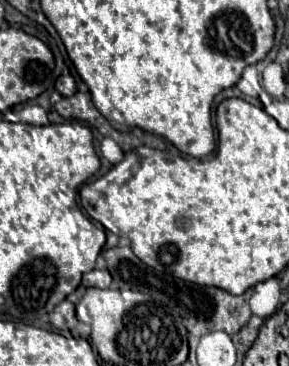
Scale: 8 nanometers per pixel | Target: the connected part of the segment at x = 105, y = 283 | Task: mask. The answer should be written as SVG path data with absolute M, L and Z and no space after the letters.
M93 269L89 273L83 275L83 285L85 287L99 287L99 289L107 289L111 285L111 275L107 269L99 271L99 269Z

